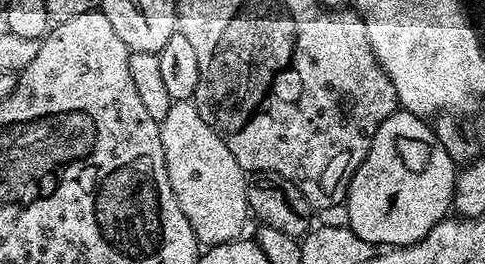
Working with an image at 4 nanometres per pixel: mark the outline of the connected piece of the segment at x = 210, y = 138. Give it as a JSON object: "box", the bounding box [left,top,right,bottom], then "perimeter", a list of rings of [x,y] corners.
{"box":[160,101,251,248],"perimeter":[[[192,101],[174,102],[171,112],[167,112],[167,116],[160,123],[167,176],[171,180],[175,200],[179,200],[179,208],[183,208],[183,216],[187,216],[198,243],[208,248],[240,239],[241,229],[244,228],[245,221],[250,221],[251,211],[245,187],[247,174],[241,169],[235,156],[231,156],[231,148],[227,148],[227,144],[211,128],[211,124],[207,124],[207,120],[199,116]]]}

